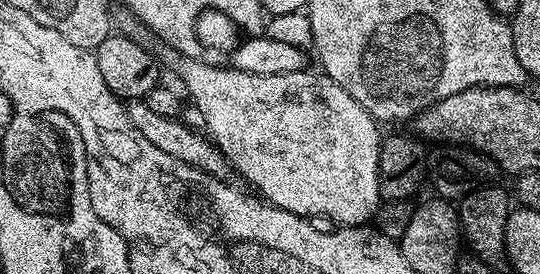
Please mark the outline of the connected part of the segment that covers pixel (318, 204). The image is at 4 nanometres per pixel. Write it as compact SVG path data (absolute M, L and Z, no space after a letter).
M174 51L166 54L167 65L183 80L183 85L187 88L190 104L197 106L198 110L204 116L206 132L209 134L215 146L223 152L223 156L227 158L230 168L235 169L252 185L254 192L261 195L262 200L268 205L275 205L278 209L284 209L290 213L295 213L299 217L320 219L327 217L331 222L339 227L363 227L368 224L367 221L376 216L381 208L381 198L379 195L379 143L381 140L380 126L374 117L369 115L369 111L365 111L365 107L361 107L361 103L357 103L357 99L353 99L353 95L349 95L349 91L345 91L341 87L337 87L337 83L333 83L333 79L329 79L322 72L307 73L308 71L300 71L297 73L286 73L285 75L249 75L240 69L232 69L226 64L210 65L207 61L199 61L195 57L185 57Z

